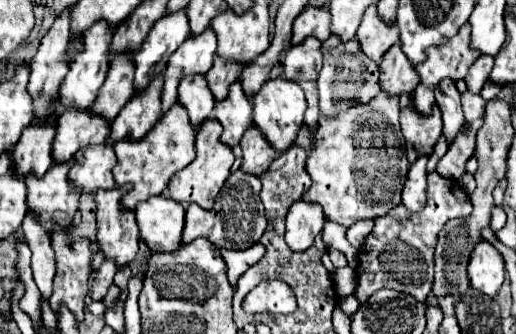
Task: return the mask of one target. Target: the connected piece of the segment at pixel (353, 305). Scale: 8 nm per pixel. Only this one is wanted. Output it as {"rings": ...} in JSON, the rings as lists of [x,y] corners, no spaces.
{"rings":[[[354,294],[339,298],[339,308],[347,315],[352,316],[360,307],[360,302]]]}

